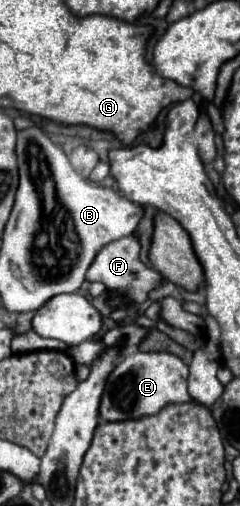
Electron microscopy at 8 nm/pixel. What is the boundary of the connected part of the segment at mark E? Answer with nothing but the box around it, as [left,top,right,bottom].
[99,352,191,422]

